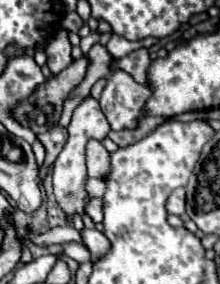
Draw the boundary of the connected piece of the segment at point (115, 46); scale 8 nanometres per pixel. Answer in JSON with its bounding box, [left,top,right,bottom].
[106,34,158,60]

